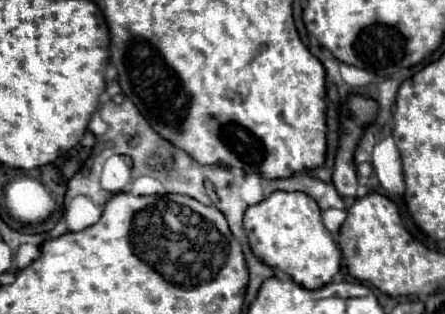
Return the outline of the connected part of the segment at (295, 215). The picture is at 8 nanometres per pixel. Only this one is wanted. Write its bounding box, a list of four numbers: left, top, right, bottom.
[244,191,340,289]

